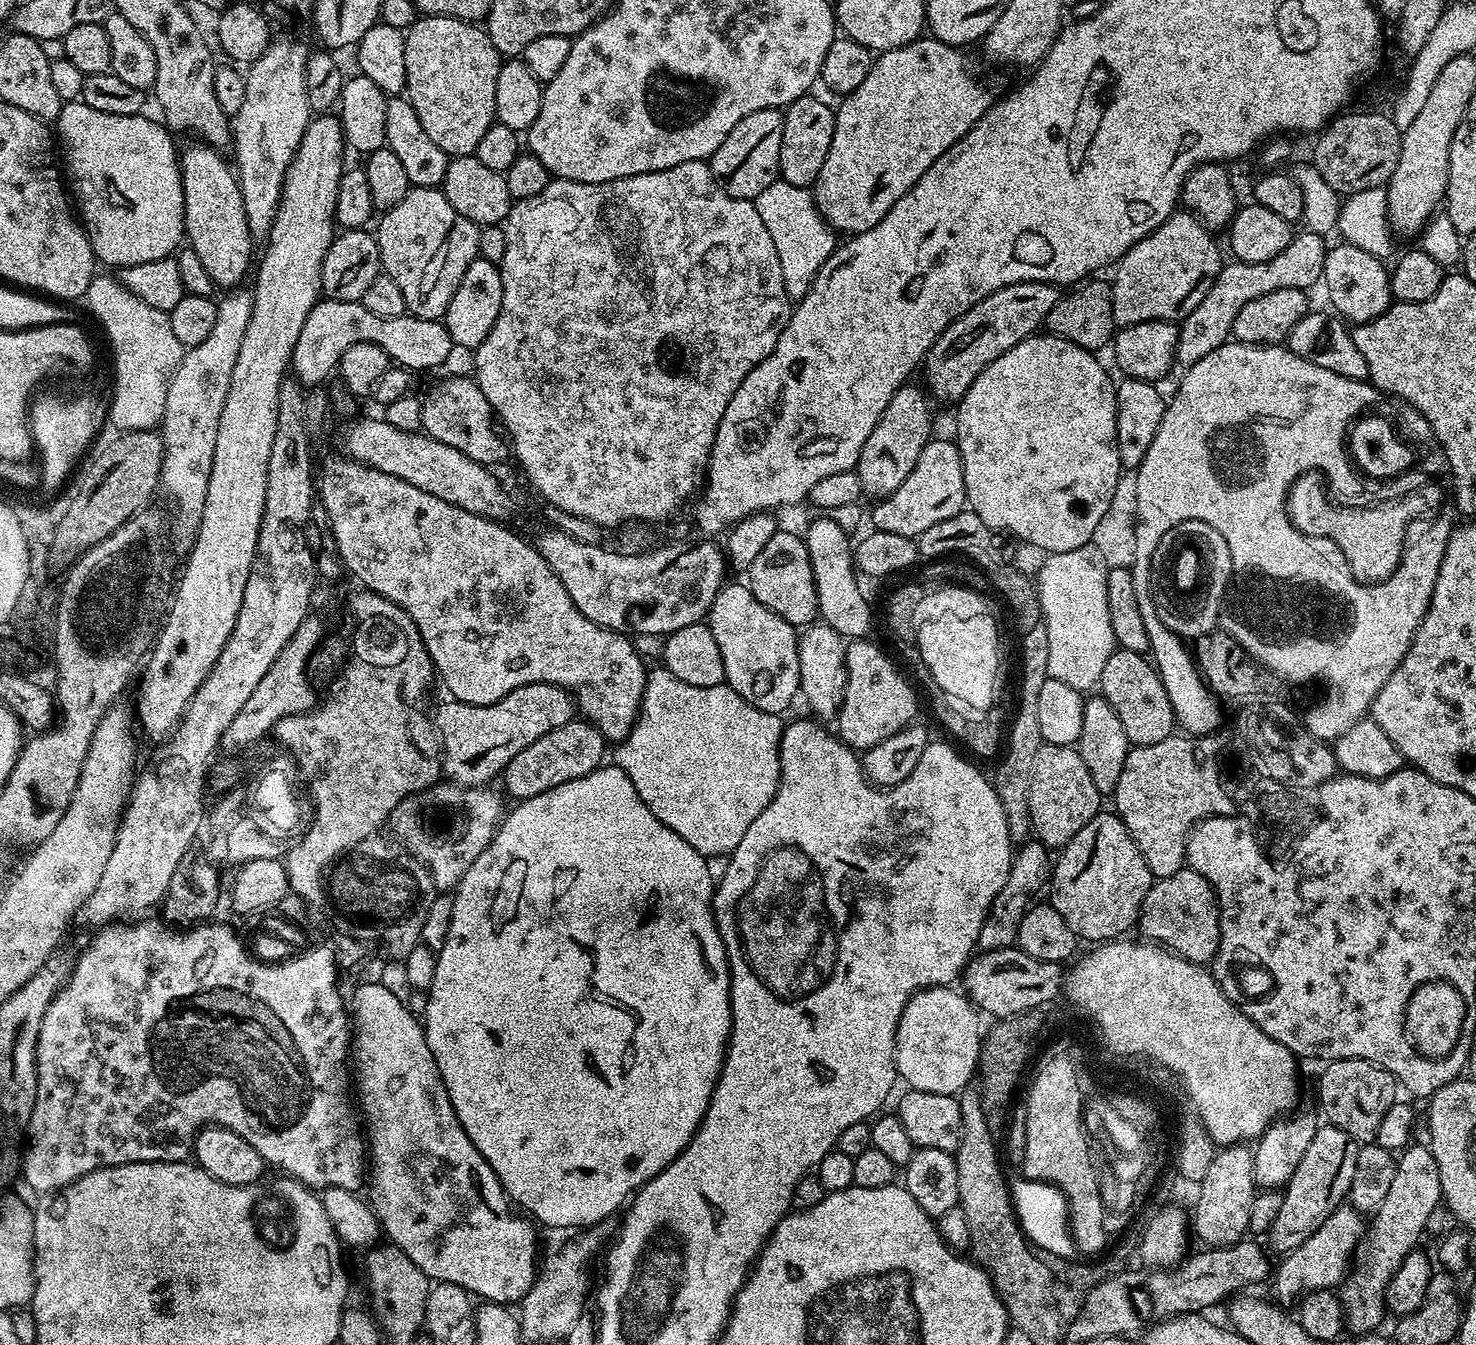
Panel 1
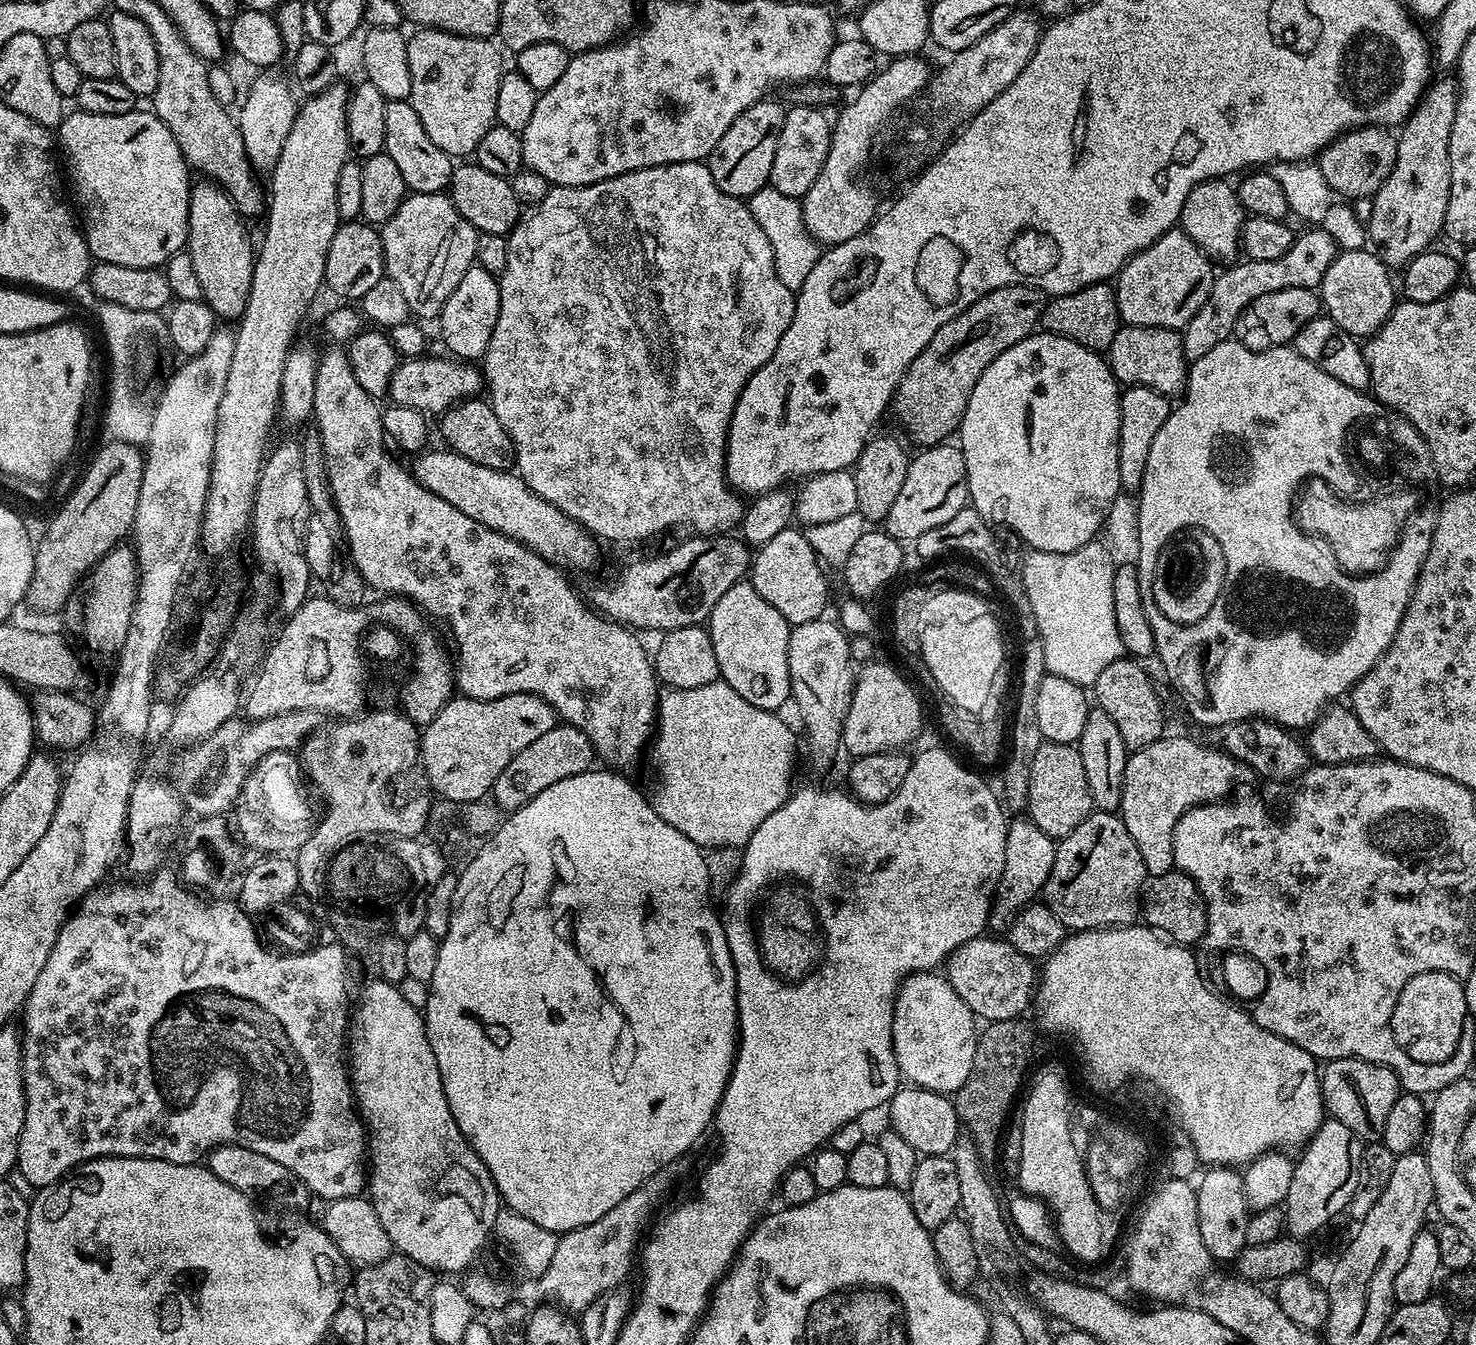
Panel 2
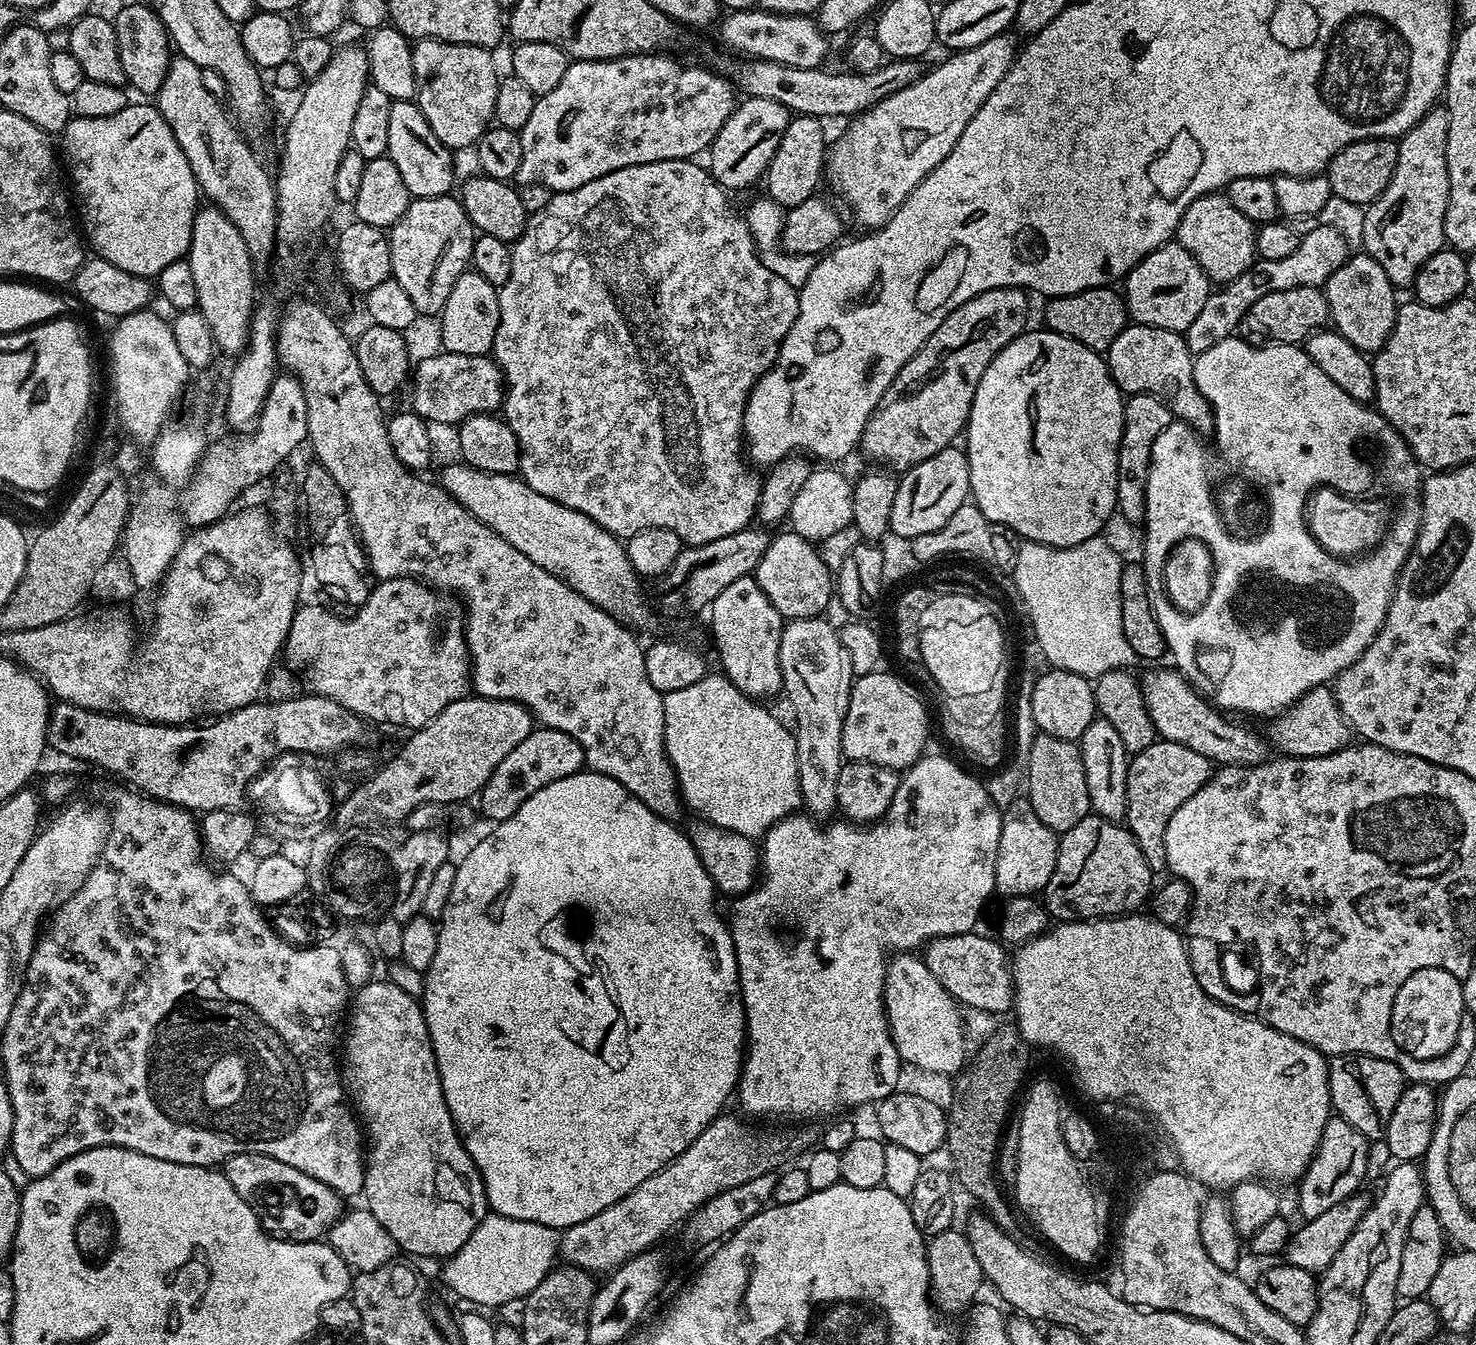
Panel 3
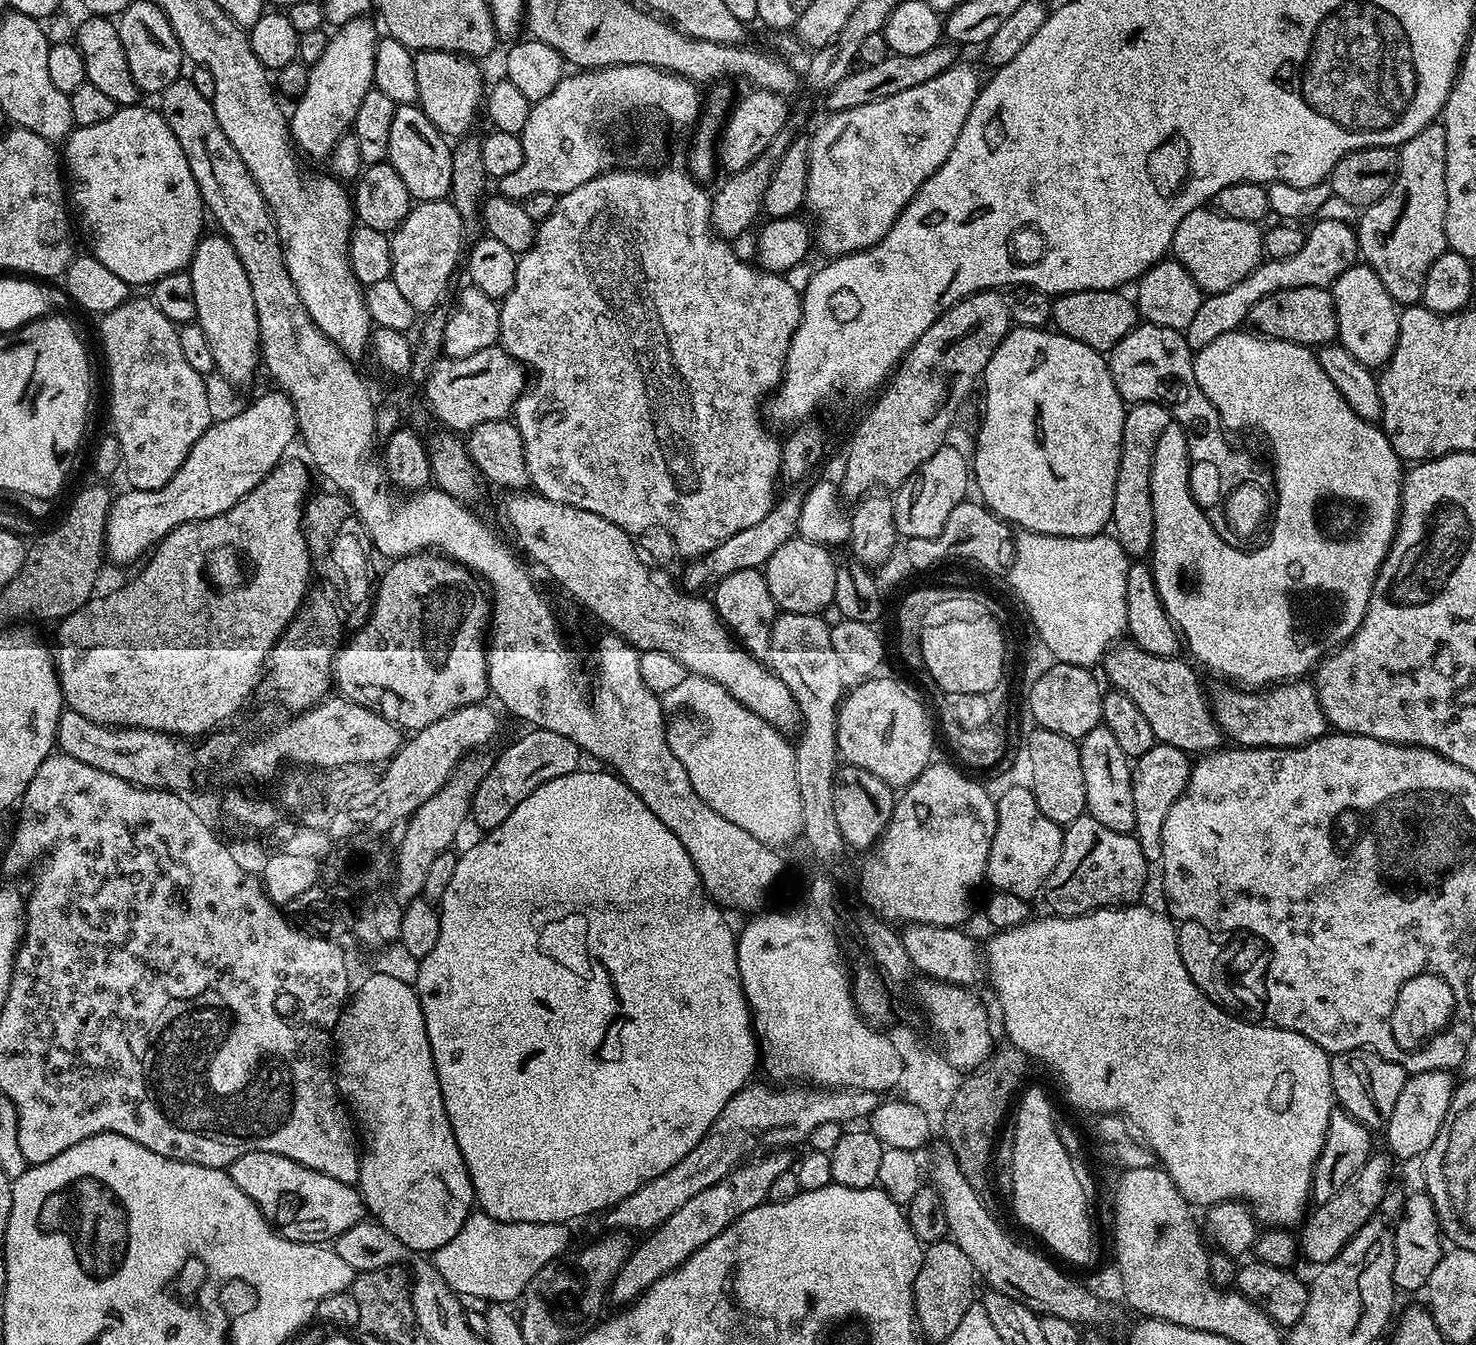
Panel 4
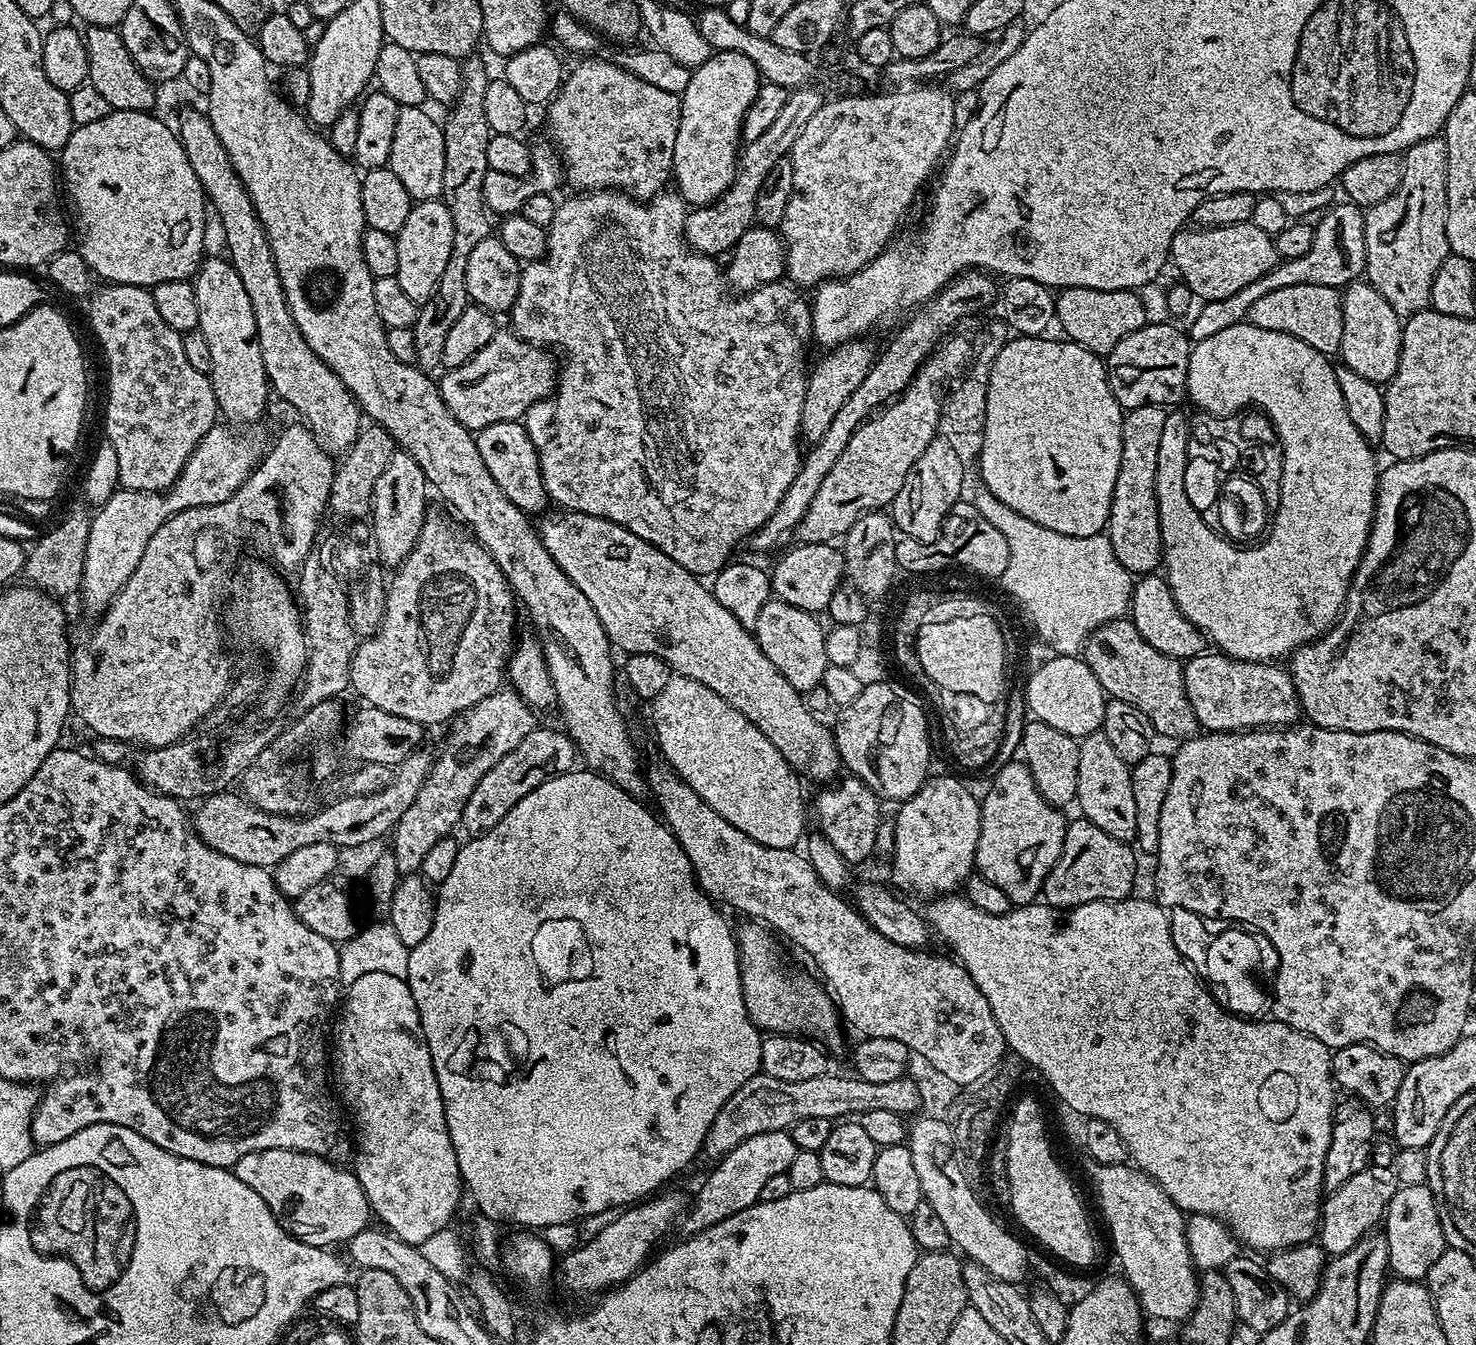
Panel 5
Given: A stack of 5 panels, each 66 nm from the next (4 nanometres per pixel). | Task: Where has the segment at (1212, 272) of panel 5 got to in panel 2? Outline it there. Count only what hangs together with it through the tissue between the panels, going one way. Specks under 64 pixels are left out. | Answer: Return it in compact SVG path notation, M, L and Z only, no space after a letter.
M1227 179L1204 180L1182 202L1179 227L1189 236L1213 262L1232 262L1241 255L1240 231L1244 228L1246 213L1237 189L1228 185Z

